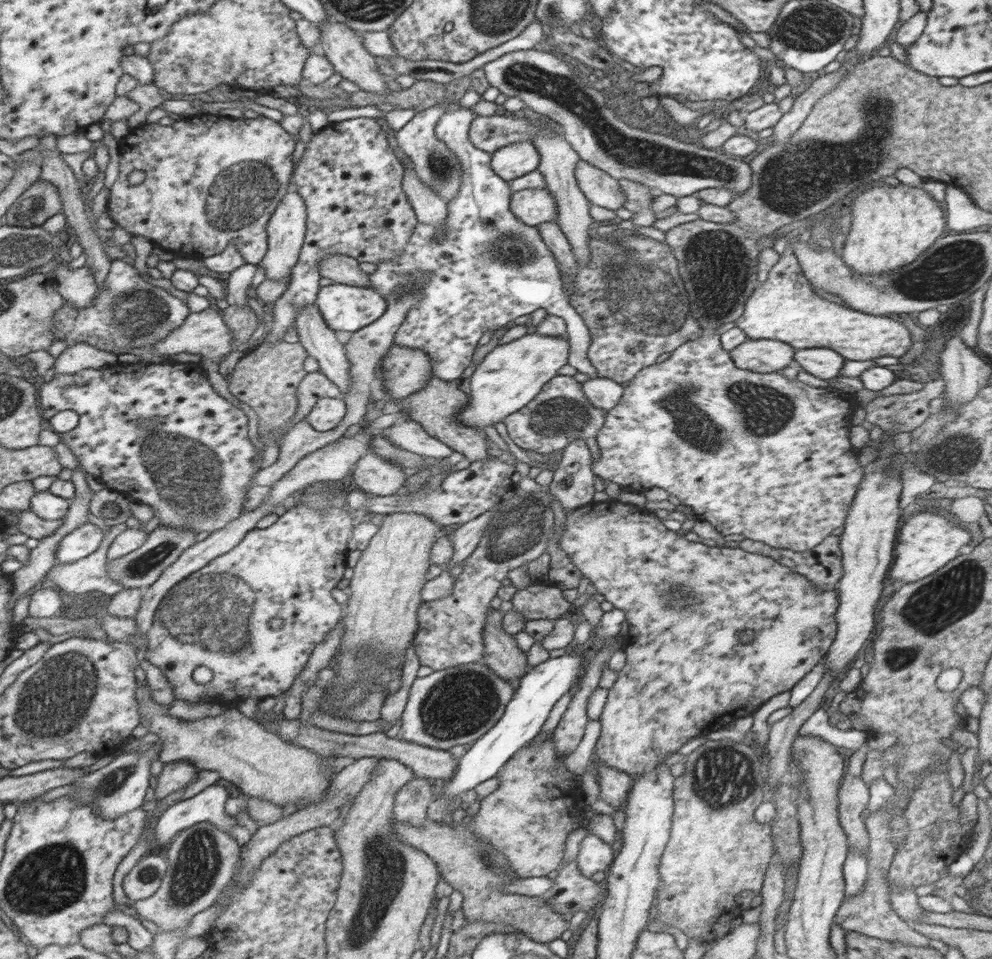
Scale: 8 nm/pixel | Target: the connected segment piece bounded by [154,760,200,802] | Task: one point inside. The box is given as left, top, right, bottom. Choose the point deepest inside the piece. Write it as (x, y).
(176, 775)

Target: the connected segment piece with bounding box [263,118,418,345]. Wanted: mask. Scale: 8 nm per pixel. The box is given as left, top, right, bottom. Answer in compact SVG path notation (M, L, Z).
M354 118L353 120L344 120L344 122L334 122L330 123L322 132L314 133L311 140L305 145L303 150L303 155L299 158L299 161L294 164L294 175L292 176L291 183L296 193L302 197L307 210L307 231L305 232L305 239L303 240L303 245L301 246L301 251L297 260L297 263L293 266L291 270L290 282L288 288L285 289L284 294L274 302L274 323L272 323L272 329L266 332L268 337L263 343L268 343L269 345L275 342L282 341L283 336L286 334L288 328L295 326L297 310L300 307L306 305L314 305L319 288L321 287L318 281L321 278L320 266L324 259L328 258L331 254L344 254L355 258L360 262L370 262L370 264L379 264L381 260L390 260L395 256L401 255L404 247L407 245L408 239L411 238L412 232L415 231L415 227L418 226L417 216L415 215L415 210L409 203L406 194L403 190L403 180L405 174L405 169L402 163L396 157L393 148L388 144L388 139L386 137L386 132L382 130L380 124L374 118Z

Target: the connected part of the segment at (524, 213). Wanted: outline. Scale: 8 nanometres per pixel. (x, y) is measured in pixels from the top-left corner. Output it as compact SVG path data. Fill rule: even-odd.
M547 186L512 193L510 209L520 222L528 226L537 226L557 218L556 199Z

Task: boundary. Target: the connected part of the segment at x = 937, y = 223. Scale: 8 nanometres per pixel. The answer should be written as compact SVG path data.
M876 186L852 201L852 212L847 220L847 232L842 258L857 276L884 274L914 262L926 252L947 228L944 210L927 194L922 186Z

